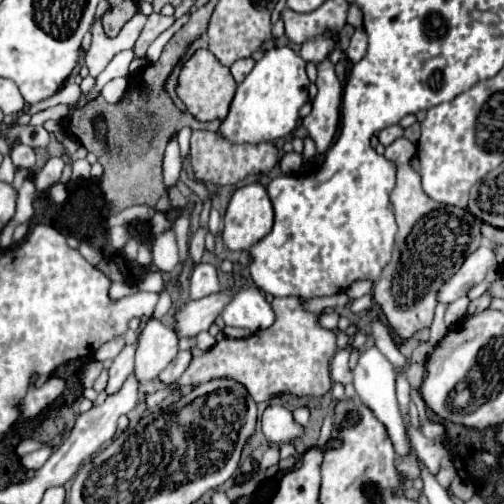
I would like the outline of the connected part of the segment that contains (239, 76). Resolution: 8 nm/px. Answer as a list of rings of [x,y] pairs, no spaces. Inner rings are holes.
[[[238,59],[232,67],[230,67],[230,73],[232,73],[232,77],[234,77],[234,81],[236,83],[242,83],[244,81],[244,77],[250,73],[250,69],[254,67],[254,59]]]

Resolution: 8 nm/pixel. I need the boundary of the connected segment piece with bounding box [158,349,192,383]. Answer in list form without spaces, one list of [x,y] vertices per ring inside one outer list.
[[[192,349],[178,351],[178,355],[174,357],[174,361],[172,361],[172,363],[158,375],[158,379],[164,381],[164,383],[172,383],[172,381],[176,381],[176,379],[188,369],[190,361],[192,361]]]

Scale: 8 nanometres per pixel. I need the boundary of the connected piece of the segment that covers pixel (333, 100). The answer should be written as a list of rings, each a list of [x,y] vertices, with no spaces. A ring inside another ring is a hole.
[[[330,59],[316,65],[318,67],[318,95],[312,103],[312,113],[302,119],[308,135],[316,143],[318,155],[324,155],[334,141],[338,121],[340,121],[340,101],[342,101],[342,83],[334,73]]]

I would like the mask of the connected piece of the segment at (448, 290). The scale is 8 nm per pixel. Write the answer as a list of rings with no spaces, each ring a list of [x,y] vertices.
[[[488,245],[478,247],[470,257],[466,257],[466,261],[458,269],[458,273],[446,281],[446,285],[442,287],[442,293],[438,293],[438,301],[452,303],[458,297],[466,295],[470,287],[478,285],[484,279],[486,271],[492,265],[494,265],[494,251],[492,251],[492,247],[488,247]]]

